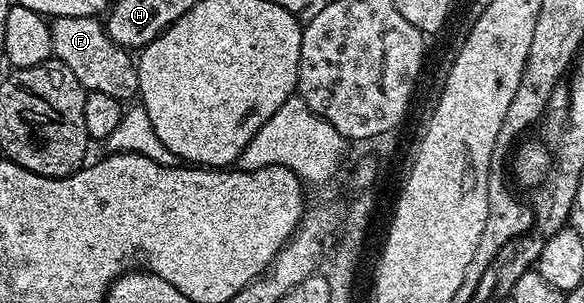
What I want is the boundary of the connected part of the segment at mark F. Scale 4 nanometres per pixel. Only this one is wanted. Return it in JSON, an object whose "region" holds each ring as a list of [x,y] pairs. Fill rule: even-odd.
{"region":[[[54,16],[49,29],[53,56],[71,69],[71,74],[79,78],[86,92],[107,94],[122,102],[129,102],[132,96],[134,99],[138,95],[139,78],[134,57],[114,44],[109,31],[97,16]]]}

